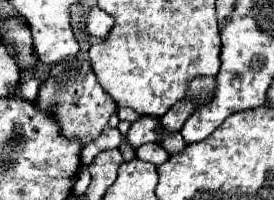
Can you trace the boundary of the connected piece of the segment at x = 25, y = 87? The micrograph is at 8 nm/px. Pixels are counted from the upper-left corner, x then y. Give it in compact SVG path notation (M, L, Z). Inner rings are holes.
M29 79L29 81L25 81L25 83L19 87L19 95L17 95L17 97L19 97L19 99L31 99L31 101L35 101L39 85L41 85L39 79Z

